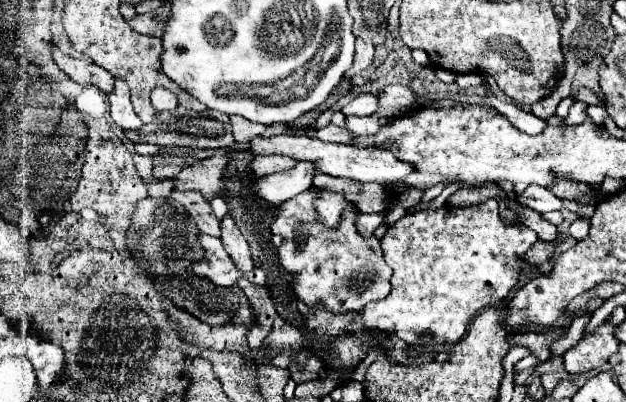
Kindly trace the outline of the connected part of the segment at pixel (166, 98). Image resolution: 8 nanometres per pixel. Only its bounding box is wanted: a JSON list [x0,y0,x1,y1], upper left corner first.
[152,88,180,112]

